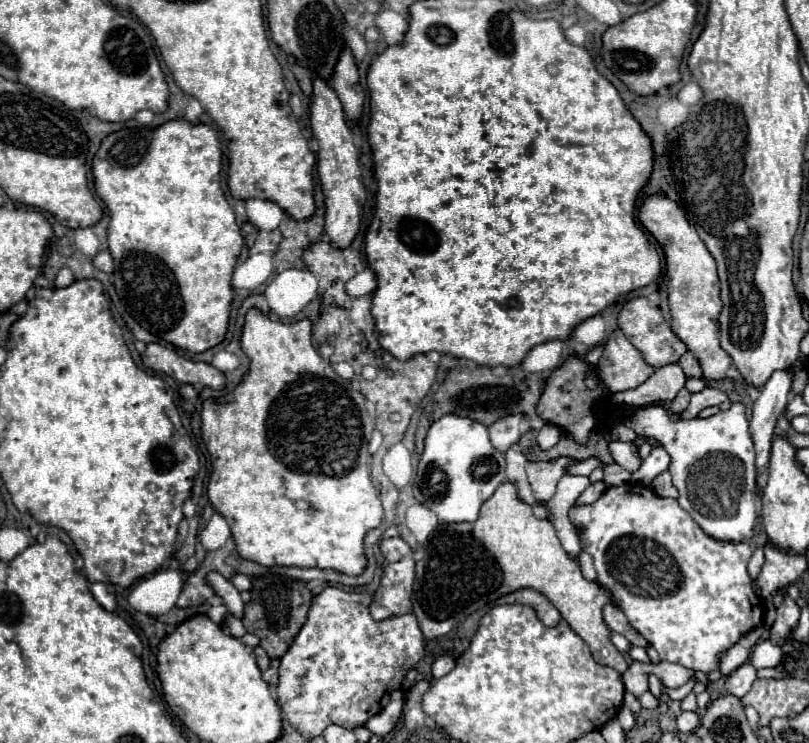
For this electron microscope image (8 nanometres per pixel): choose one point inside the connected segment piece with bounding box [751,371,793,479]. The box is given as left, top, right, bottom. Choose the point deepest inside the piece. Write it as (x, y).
(774, 396)

